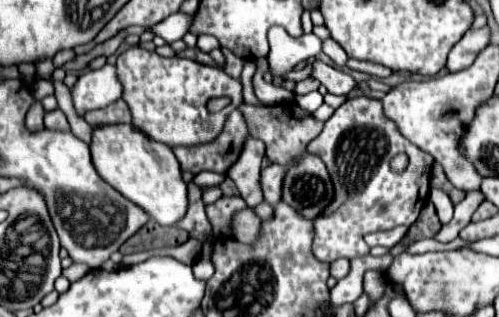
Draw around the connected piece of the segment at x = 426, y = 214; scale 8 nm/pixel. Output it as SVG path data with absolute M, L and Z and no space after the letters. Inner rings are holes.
M427 202L427 206L423 206L417 222L407 230L403 240L391 248L391 254L399 256L411 242L421 240L421 238L433 238L435 232L439 232L439 228L441 228L441 222L439 222L439 218L435 214L435 208L433 208L431 202Z

